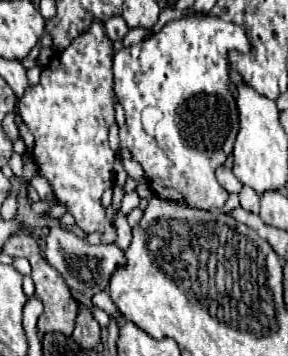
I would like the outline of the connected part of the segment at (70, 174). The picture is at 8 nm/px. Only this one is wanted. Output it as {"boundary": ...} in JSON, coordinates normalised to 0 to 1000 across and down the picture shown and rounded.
{"boundary":[[[319,67],[299,101],[271,101],[271,112],[243,124],[243,135],[215,140],[167,174],[167,185],[139,208],[139,230],[125,242],[104,242],[69,281],[69,326],[118,382],[111,438],[139,494],[153,494],[174,511],[194,562],[229,573],[229,590],[257,607],[264,635],[278,635],[299,657],[340,652],[354,685],[403,680],[396,618],[368,612],[368,590],[354,579],[361,534],[396,522],[389,506],[396,427],[375,410],[375,360],[396,343],[389,157],[396,157],[389,118],[368,107],[361,73]]]}

